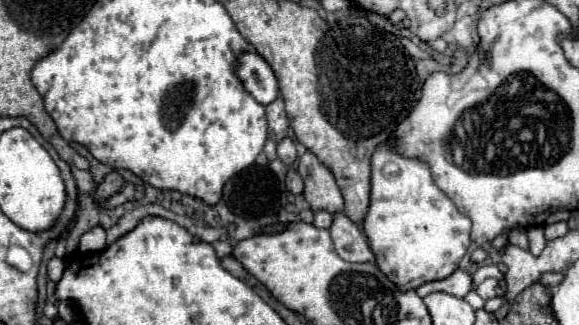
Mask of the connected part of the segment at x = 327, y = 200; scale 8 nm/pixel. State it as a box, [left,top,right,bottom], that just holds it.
[297,151,343,213]

